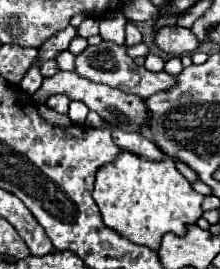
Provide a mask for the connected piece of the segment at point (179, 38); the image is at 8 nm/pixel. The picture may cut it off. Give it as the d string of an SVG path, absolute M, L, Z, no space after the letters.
M177 25L161 27L155 41L157 41L159 49L163 49L165 53L171 53L171 55L187 55L201 47L201 43L197 43L197 37L193 35L191 29L183 29Z

